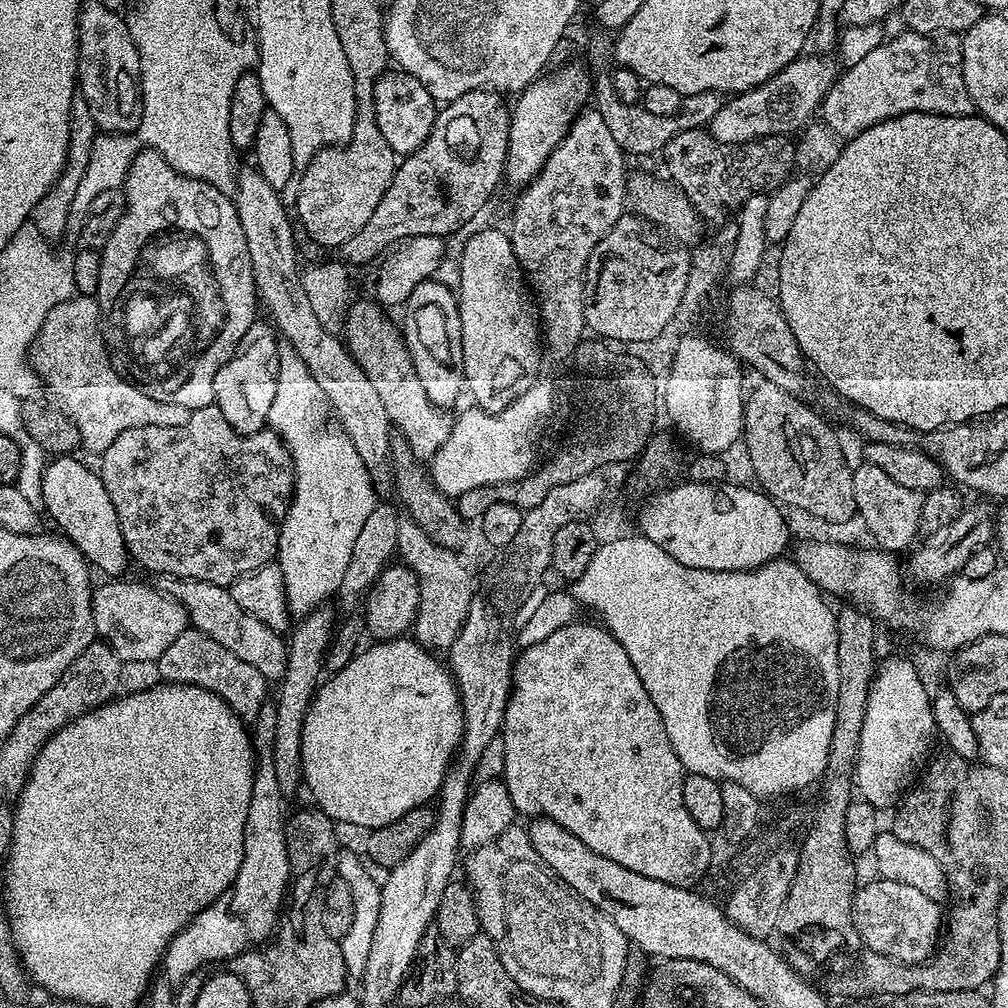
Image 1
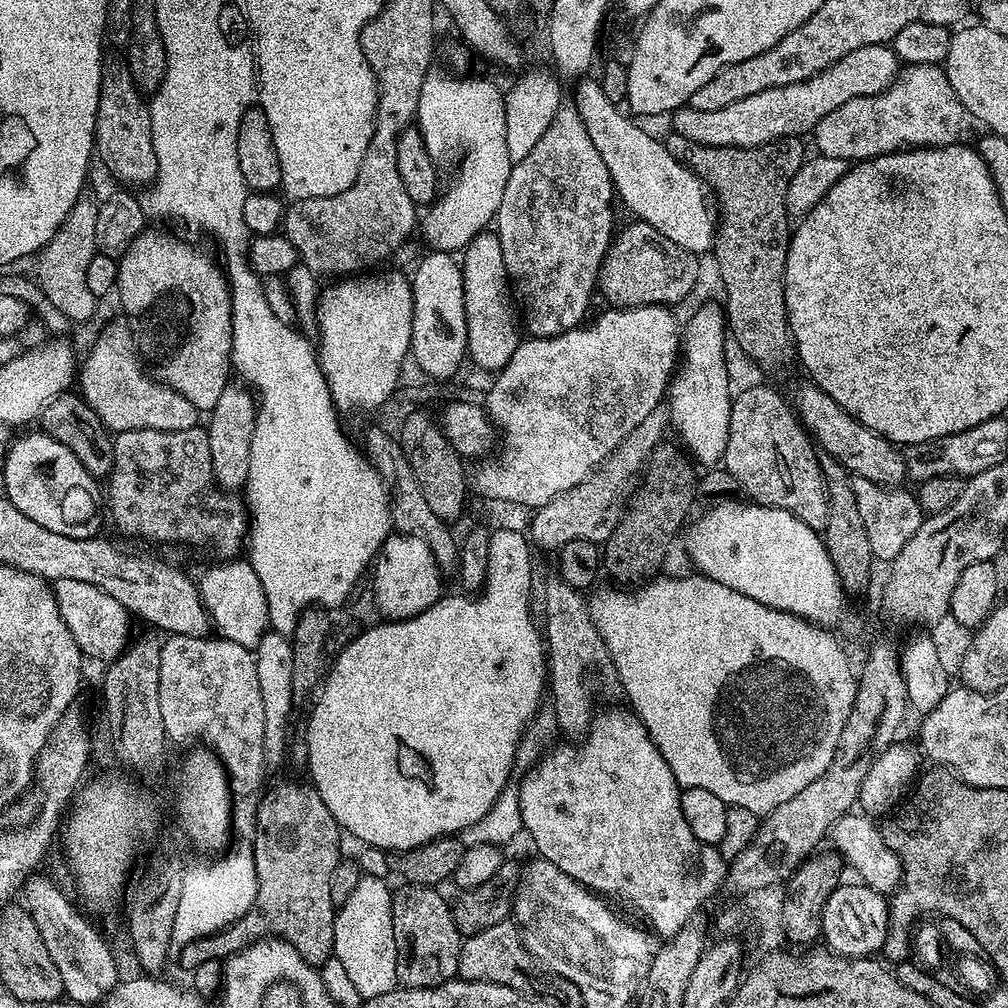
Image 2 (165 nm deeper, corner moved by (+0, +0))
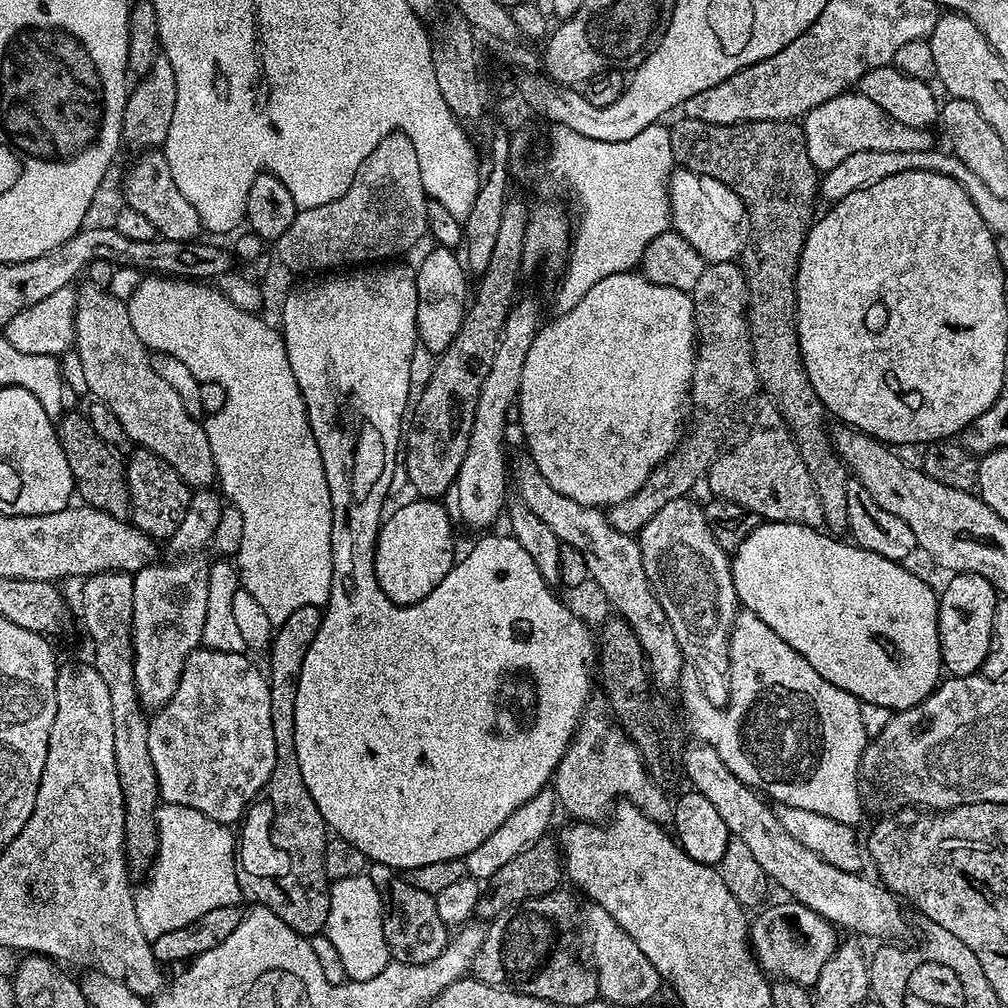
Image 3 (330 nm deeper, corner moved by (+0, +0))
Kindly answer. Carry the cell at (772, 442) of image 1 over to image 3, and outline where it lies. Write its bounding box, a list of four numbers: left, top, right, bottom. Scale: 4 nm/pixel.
[707,403,824,529]

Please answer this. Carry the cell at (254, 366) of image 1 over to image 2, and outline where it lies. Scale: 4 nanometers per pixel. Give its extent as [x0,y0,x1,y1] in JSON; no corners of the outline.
[206,387,258,490]

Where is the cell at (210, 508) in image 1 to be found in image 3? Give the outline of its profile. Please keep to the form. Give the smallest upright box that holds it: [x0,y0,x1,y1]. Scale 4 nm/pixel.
[126,447,192,541]

